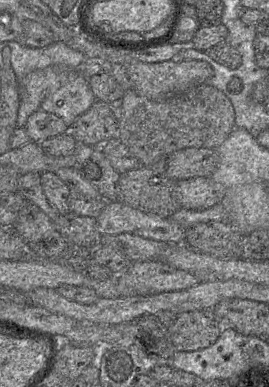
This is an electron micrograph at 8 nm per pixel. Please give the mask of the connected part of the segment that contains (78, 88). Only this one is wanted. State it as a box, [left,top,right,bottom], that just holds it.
[40,73,96,128]

